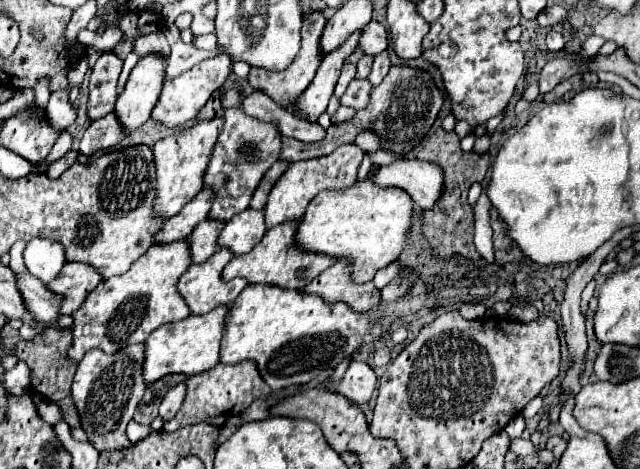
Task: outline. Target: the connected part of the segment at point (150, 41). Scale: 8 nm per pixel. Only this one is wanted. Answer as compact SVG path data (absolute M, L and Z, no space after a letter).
M150 32L150 34L138 36L138 38L134 40L132 52L136 52L138 56L154 54L154 52L160 52L160 54L168 56L168 54L170 54L170 46L168 46L168 40L166 40L164 32Z

